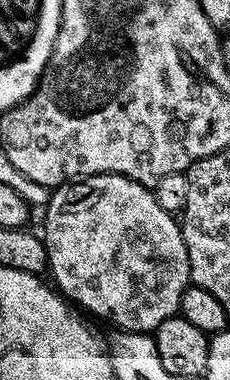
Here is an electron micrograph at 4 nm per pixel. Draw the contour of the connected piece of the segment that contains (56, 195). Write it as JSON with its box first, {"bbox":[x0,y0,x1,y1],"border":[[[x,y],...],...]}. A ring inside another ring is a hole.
{"bbox":[43,175,191,333],"border":[[[88,175],[85,179],[75,179],[72,183],[63,183],[50,194],[49,203],[43,209],[45,215],[45,252],[49,258],[47,264],[48,274],[53,274],[57,287],[62,296],[68,299],[70,304],[76,305],[82,312],[90,311],[97,319],[117,327],[118,332],[136,331],[138,333],[153,333],[157,327],[163,325],[169,318],[176,316],[181,310],[181,298],[186,289],[191,285],[189,277],[189,258],[187,257],[187,245],[183,241],[181,224],[173,219],[161,208],[159,200],[153,196],[154,192],[142,183],[131,181],[122,175]]]}

